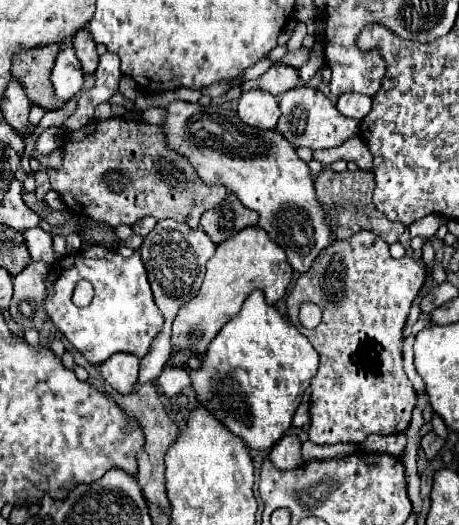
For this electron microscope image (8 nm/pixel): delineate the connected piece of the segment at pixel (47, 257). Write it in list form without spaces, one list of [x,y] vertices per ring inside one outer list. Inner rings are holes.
[[[41,227],[27,229],[25,231],[25,241],[27,241],[27,247],[29,247],[29,253],[31,253],[33,261],[45,261],[47,265],[51,265],[57,259],[55,251],[53,251],[53,239]]]

